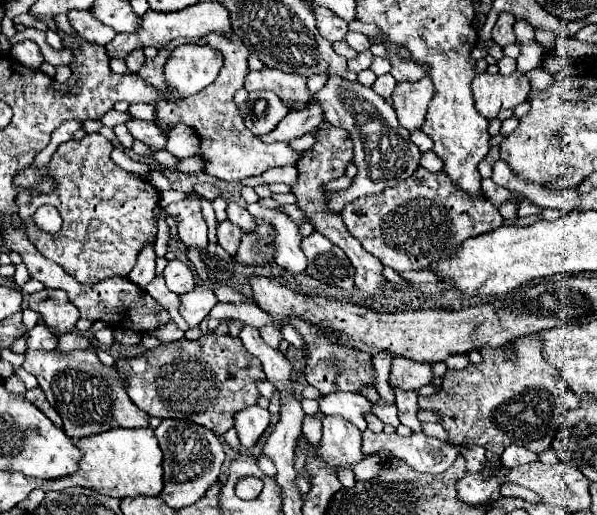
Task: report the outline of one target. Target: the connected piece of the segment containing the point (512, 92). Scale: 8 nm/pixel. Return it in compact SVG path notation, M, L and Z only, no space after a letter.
M479 73L473 83L473 99L477 111L485 119L495 119L501 109L513 109L527 99L531 91L531 83L527 75L511 73L511 75L489 75Z

